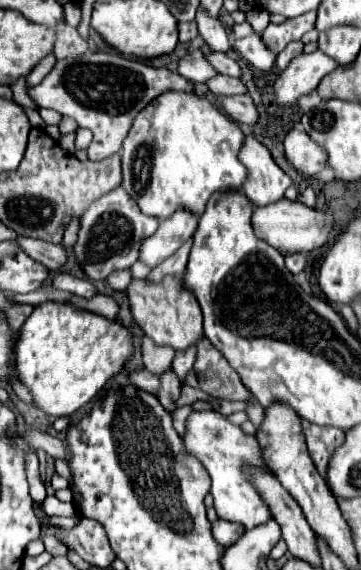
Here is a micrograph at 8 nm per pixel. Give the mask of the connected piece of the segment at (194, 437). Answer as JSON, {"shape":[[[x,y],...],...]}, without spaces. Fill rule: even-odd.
{"shape":[[[207,410],[207,412],[193,412],[187,418],[187,434],[183,442],[187,452],[191,452],[191,456],[197,456],[211,476],[211,494],[215,498],[215,510],[219,518],[229,522],[239,522],[247,530],[265,524],[267,520],[273,520],[271,510],[259,496],[255,484],[251,484],[249,480],[251,470],[261,470],[271,474],[271,468],[263,458],[263,448],[257,442],[257,436],[245,434],[239,426],[231,424],[219,412]]]}

